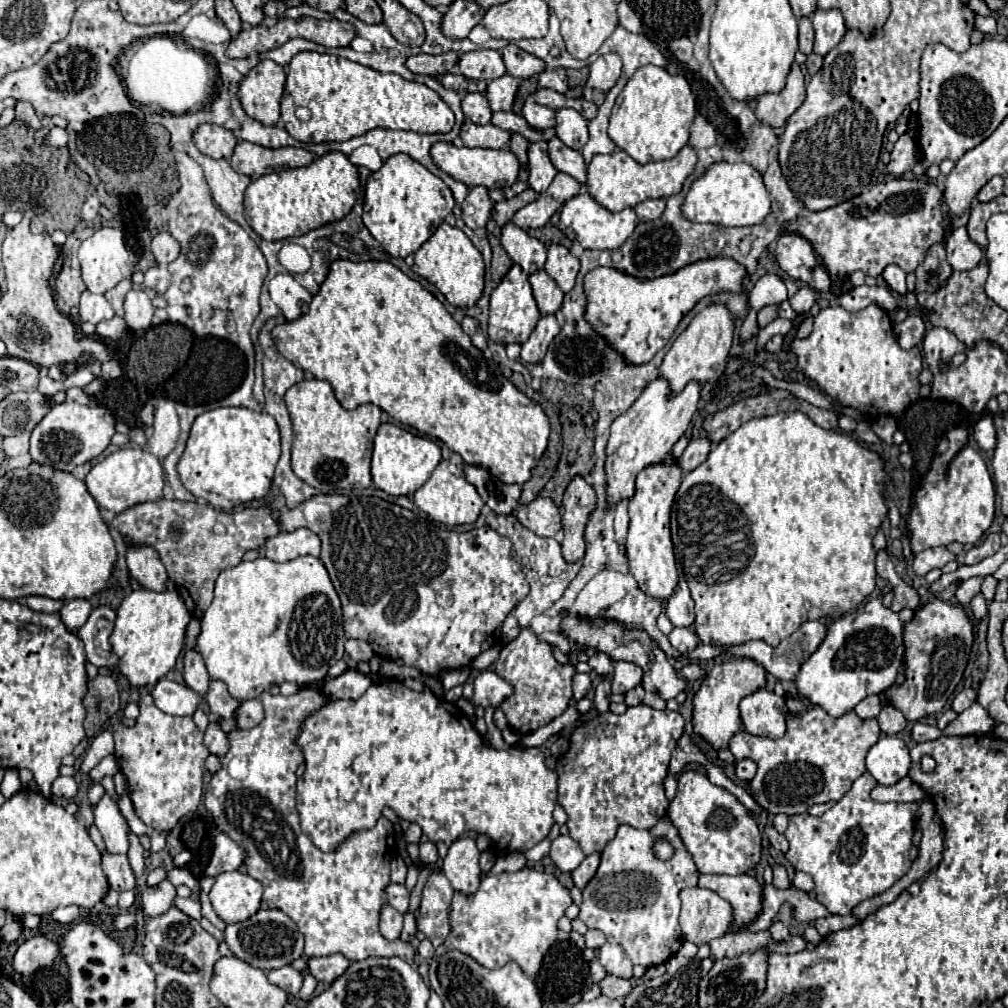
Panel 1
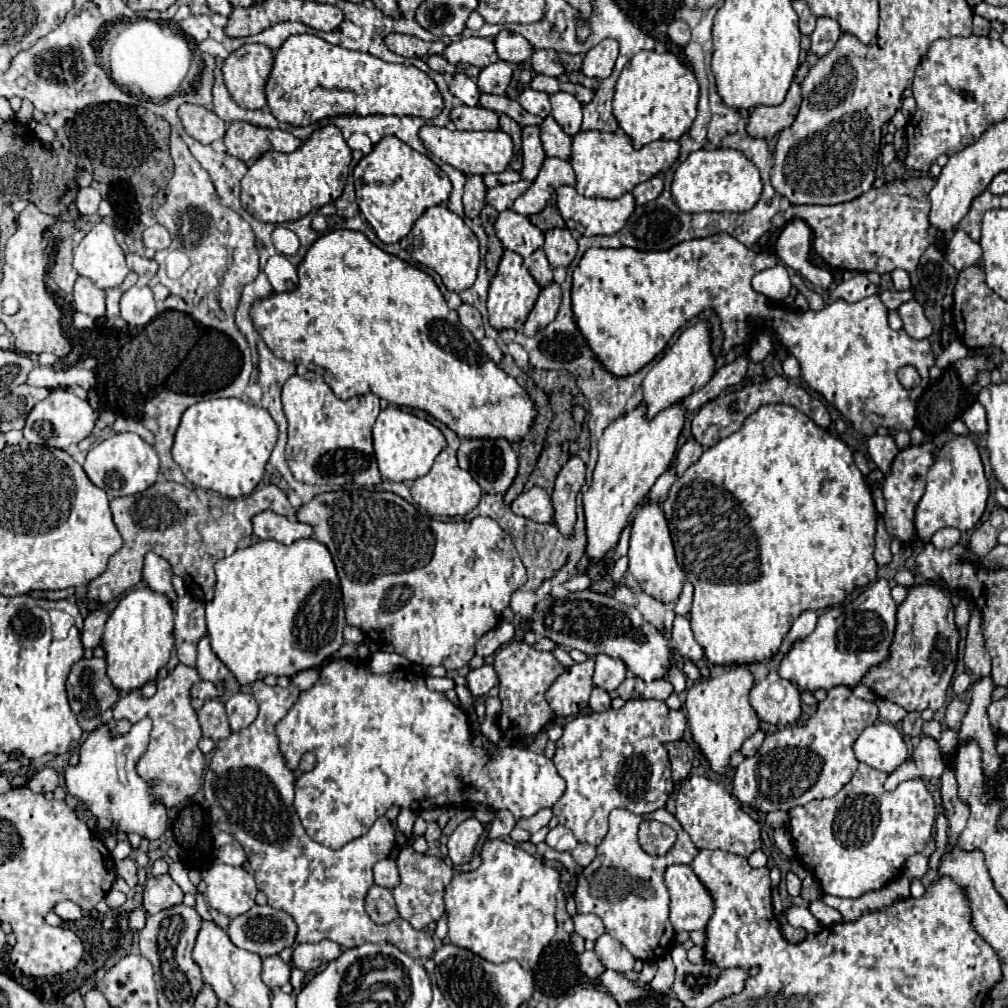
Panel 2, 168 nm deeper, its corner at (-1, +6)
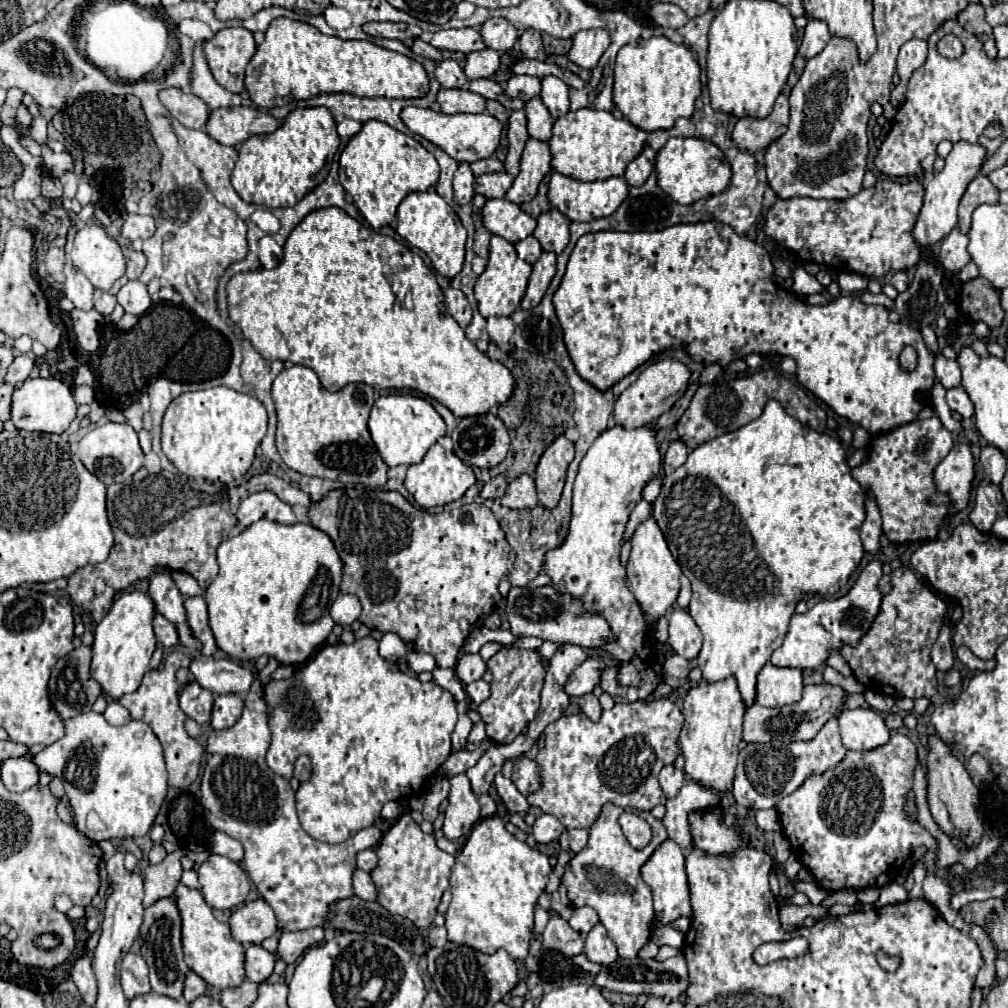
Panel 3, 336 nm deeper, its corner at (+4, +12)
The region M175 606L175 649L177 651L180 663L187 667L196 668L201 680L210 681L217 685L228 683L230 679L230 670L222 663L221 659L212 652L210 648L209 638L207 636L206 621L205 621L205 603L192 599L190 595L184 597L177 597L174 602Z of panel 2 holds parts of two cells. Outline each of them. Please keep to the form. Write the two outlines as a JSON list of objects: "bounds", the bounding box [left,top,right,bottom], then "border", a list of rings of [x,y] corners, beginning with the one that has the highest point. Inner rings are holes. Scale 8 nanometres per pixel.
[{"bounds":[175,595,207,667],"border":[[[190,595],[177,597],[175,606],[175,649],[180,663],[196,667],[198,643],[207,636],[205,603],[192,599]]]},{"bounds":[195,636,230,686],"border":[[[208,636],[202,637],[198,643],[198,658],[195,668],[203,681],[210,681],[210,683],[221,686],[228,683],[228,679],[230,679],[230,670],[212,652]]]}]

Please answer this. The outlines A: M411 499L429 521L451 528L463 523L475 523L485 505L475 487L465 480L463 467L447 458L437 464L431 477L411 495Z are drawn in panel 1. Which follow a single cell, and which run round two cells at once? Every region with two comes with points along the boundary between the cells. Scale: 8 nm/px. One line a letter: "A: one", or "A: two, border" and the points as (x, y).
A: one

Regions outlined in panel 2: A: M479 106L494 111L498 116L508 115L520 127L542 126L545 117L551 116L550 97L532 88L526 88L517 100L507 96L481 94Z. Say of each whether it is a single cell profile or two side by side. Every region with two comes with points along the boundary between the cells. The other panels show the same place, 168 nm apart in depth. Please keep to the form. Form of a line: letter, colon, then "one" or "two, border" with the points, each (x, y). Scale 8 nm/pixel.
A: two, border (517, 99), (528, 112), (537, 114), (543, 119)

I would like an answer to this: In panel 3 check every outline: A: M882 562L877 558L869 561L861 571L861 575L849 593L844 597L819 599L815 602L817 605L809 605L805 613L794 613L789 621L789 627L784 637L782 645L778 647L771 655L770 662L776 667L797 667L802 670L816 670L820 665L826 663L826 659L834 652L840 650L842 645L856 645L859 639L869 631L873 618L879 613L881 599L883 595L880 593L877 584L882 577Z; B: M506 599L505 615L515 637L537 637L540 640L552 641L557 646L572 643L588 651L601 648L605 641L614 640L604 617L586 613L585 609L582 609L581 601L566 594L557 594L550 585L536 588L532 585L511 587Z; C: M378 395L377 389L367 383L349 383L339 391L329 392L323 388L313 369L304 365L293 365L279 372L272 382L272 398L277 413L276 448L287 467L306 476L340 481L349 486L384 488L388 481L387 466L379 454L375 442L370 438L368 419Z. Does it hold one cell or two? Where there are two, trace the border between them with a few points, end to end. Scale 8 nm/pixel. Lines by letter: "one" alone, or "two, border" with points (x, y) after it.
A: one
B: one
C: one

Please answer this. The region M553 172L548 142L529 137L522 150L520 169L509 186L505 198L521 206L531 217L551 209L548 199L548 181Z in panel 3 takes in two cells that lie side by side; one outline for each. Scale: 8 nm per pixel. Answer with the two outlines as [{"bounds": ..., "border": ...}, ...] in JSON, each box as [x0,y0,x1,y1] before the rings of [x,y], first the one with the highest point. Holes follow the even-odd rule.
[{"bounds":[505,137,553,205],"border":[[[529,137],[522,150],[520,169],[509,186],[505,198],[516,205],[529,203],[545,174],[553,172],[548,142]]]},{"bounds":[521,173,551,217],"border":[[[550,173],[545,174],[541,182],[539,183],[539,188],[535,197],[529,201],[529,203],[522,203],[521,210],[525,211],[531,217],[539,217],[541,213],[549,211],[551,209],[551,202],[548,199],[548,181],[550,181]]]}]

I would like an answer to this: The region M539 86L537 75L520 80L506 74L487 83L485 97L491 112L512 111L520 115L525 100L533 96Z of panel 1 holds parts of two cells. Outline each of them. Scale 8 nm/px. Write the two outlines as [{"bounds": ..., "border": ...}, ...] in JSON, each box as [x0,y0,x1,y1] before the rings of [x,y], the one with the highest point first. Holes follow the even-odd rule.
[{"bounds":[485,74,520,112],"border":[[[509,74],[492,79],[487,83],[485,97],[491,112],[512,111],[512,106],[520,85],[520,79]]]},{"bounds":[512,75,539,115],"border":[[[537,75],[520,80],[520,85],[512,106],[512,112],[515,112],[516,115],[520,115],[525,100],[527,97],[533,96],[539,86]]]}]

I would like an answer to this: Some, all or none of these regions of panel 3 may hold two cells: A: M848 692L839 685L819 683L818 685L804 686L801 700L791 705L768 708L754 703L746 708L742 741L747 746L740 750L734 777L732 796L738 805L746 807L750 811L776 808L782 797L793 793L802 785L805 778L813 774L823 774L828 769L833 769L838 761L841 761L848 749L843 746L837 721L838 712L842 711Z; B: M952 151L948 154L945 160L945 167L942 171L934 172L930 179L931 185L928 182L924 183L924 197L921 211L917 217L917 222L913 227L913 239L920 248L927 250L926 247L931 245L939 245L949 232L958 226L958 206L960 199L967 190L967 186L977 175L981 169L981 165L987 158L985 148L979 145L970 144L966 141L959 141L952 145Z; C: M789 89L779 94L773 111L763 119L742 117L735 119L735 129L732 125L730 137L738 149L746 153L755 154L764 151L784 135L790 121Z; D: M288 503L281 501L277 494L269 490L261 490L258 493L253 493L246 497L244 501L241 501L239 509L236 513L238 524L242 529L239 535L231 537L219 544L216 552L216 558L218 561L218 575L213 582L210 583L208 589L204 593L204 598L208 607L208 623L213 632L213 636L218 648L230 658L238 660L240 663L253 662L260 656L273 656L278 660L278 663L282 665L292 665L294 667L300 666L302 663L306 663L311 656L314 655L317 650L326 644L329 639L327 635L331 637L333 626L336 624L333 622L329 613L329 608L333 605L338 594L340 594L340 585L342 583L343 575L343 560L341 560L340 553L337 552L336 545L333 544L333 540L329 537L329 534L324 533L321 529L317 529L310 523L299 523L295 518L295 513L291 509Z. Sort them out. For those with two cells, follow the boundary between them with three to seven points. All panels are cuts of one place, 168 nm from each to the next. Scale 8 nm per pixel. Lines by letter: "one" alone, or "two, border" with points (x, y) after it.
A: two, border (836, 715), (810, 740), (793, 740), (787, 743), (773, 741), (749, 742), (747, 744)
B: one
C: one
D: two, border (297, 522), (284, 524), (263, 516), (241, 528)

